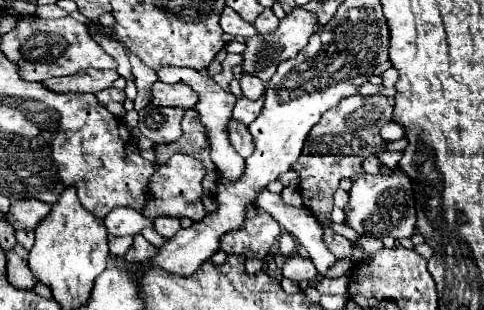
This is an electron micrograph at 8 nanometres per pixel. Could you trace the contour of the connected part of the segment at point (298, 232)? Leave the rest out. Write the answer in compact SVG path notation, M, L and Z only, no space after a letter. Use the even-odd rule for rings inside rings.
M264 189L262 193L256 195L254 205L264 209L266 213L270 213L290 235L296 237L296 241L300 245L304 245L308 249L310 259L316 265L320 275L324 275L328 271L328 267L334 265L336 257L328 251L328 247L324 247L322 227L318 225L316 217L312 213L308 213L306 207L292 207L292 205L284 203L280 195L270 193L268 189Z

